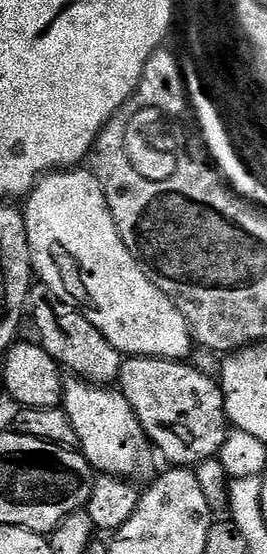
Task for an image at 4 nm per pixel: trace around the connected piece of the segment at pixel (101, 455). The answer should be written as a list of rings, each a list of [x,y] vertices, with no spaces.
[[[80,380],[69,381],[63,386],[61,406],[77,433],[79,452],[90,467],[94,471],[101,470],[97,472],[102,475],[120,476],[126,480],[137,480],[140,474],[147,473],[155,454],[131,404],[116,389]]]

